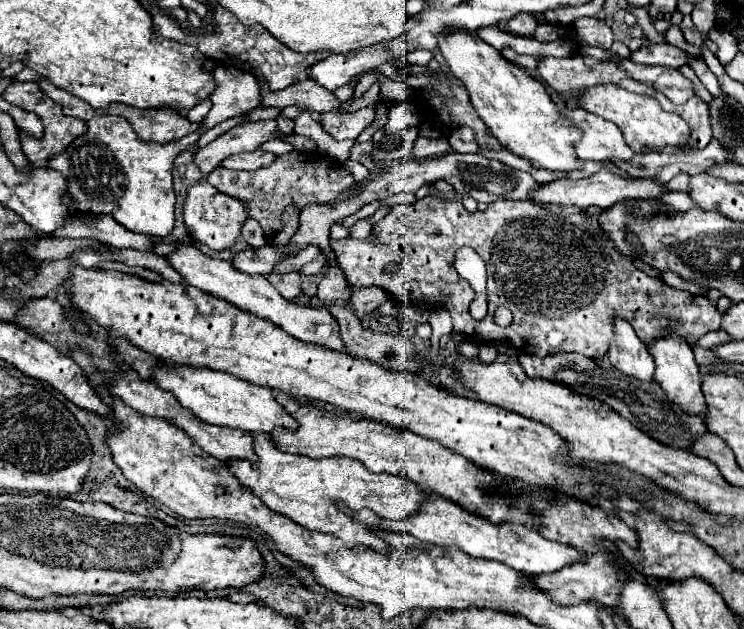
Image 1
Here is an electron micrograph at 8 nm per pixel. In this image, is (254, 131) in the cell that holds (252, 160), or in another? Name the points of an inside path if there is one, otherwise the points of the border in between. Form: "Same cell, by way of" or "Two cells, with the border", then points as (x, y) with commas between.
Two cells, with the border (221, 165), (222, 161), (229, 158), (229, 156), (239, 155), (241, 152), (252, 152), (260, 149)

